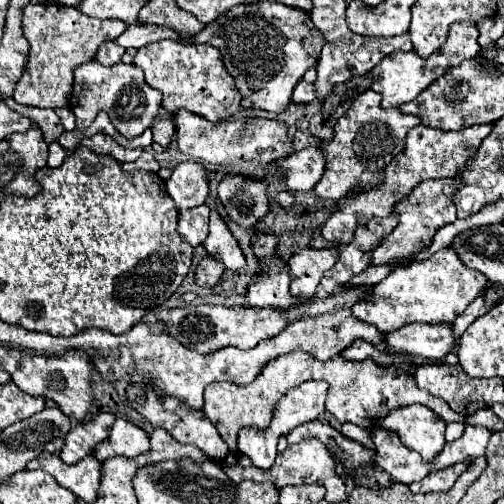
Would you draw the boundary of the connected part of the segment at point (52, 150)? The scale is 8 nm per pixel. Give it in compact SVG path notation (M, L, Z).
M55 141L49 145L49 159L47 159L47 165L49 167L61 167L63 161L67 159L67 151Z

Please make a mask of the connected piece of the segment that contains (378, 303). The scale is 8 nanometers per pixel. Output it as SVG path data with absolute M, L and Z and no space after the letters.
M445 247L425 261L415 261L407 269L391 271L383 281L371 285L365 299L359 299L351 313L359 321L377 325L383 333L391 333L409 323L443 323L455 321L457 315L481 293L487 277L479 271L471 271L461 265L457 253Z

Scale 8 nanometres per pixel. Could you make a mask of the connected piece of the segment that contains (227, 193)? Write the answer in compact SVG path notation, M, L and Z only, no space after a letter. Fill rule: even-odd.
M225 173L217 195L231 221L251 231L271 211L267 181L255 181L241 173Z

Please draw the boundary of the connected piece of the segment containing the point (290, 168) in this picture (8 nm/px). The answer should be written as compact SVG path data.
M307 147L303 151L295 151L287 159L277 161L277 165L285 169L283 181L289 191L309 191L323 175L325 155L315 147Z

